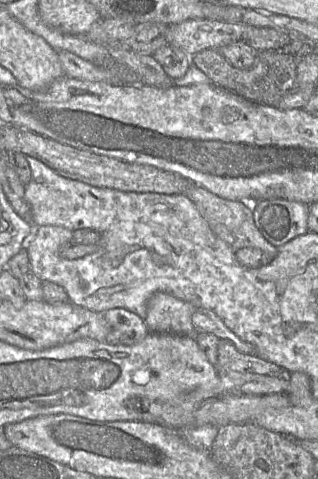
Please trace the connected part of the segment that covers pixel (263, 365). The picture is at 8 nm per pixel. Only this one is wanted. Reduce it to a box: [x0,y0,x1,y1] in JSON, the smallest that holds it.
[215,340,291,380]

